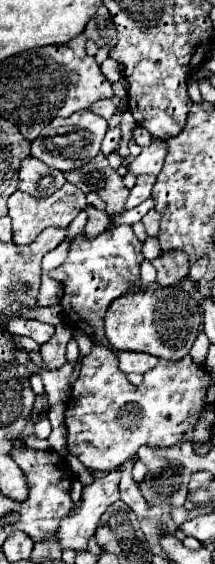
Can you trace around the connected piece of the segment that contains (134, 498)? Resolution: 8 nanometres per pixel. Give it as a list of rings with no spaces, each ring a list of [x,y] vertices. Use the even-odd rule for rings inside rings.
[[[133,456],[133,458],[129,458],[127,462],[123,462],[121,466],[119,466],[119,470],[121,470],[121,500],[137,514],[137,516],[143,516],[145,512],[147,512],[147,502],[145,502],[145,498],[141,496],[141,490],[139,490],[139,484],[133,480],[133,464],[135,464],[135,460],[137,460],[137,456]]]

